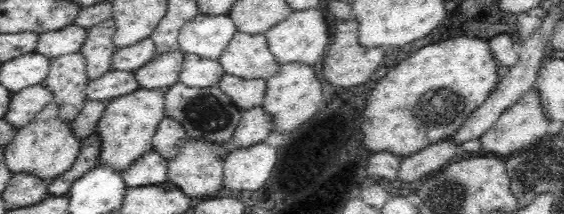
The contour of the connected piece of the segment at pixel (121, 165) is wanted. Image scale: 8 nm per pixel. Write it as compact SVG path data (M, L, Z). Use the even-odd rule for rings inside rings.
M140 87L109 100L96 130L101 136L99 164L108 165L123 172L144 153L153 150L153 137L161 120L166 116L165 93L164 87L153 89Z

